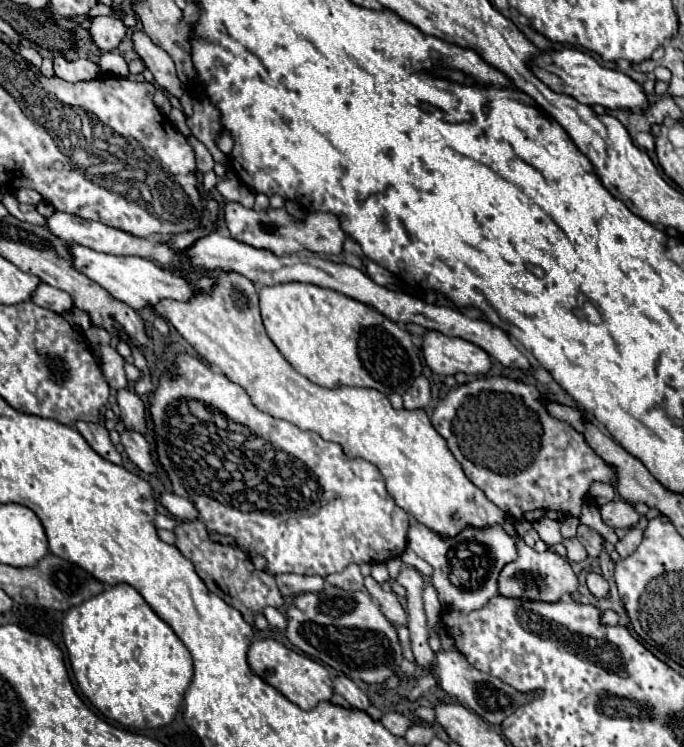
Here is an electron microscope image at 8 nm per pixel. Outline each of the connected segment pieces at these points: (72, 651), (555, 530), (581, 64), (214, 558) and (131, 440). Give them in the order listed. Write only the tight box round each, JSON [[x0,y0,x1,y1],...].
[[63,583,193,729],[533,517,563,545],[531,49,649,113],[175,521,283,623],[117,423,157,477]]

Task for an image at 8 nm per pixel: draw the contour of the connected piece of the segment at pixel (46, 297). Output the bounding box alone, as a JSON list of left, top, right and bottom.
[31,283,73,313]

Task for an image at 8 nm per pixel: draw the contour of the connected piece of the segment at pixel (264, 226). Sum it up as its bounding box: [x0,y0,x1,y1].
[225,203,345,255]

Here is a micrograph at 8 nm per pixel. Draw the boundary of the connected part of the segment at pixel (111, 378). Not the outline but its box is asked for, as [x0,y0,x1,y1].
[95,345,127,390]

